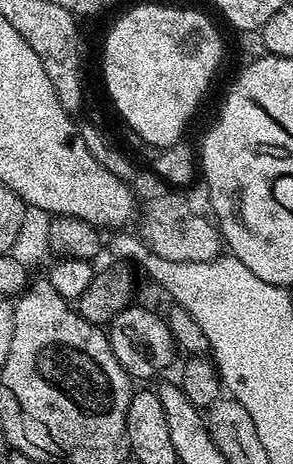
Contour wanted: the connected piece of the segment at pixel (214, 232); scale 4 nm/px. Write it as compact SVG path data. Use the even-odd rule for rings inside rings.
M185 195L182 196L154 196L146 205L141 205L142 229L140 235L142 243L160 258L168 258L168 262L208 262L215 260L223 251L224 241L218 231L215 221L209 215L200 214L199 209L190 204Z

